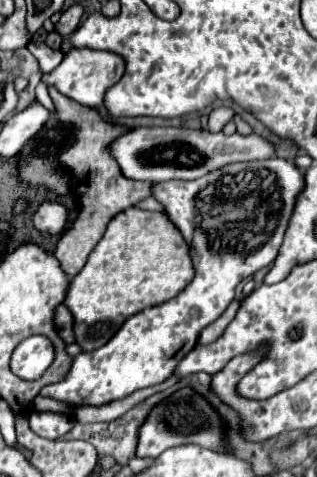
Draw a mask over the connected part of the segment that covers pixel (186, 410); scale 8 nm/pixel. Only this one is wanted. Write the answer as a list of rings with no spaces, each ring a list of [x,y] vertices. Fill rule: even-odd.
[[[182,387],[176,393],[172,393],[170,397],[166,397],[164,401],[160,401],[158,405],[154,405],[152,411],[148,413],[146,421],[140,425],[136,457],[156,459],[162,451],[166,451],[170,447],[178,447],[178,445],[188,445],[188,443],[200,445],[200,447],[216,451],[216,453],[232,455],[232,449],[226,439],[226,421],[206,401],[206,397],[202,397],[192,387]]]

